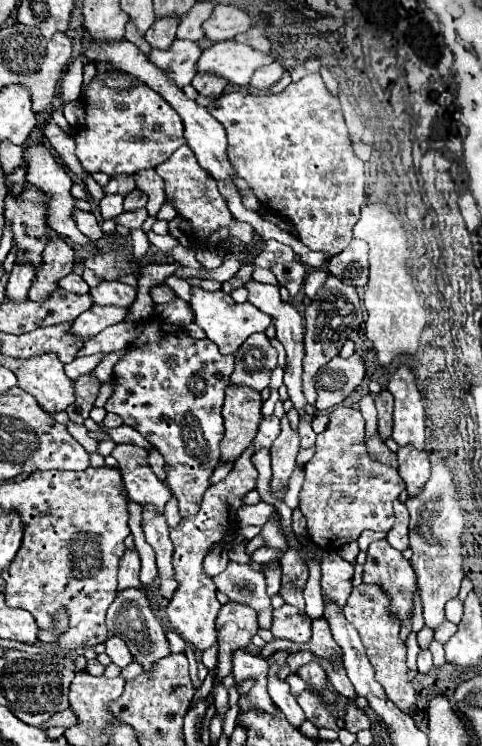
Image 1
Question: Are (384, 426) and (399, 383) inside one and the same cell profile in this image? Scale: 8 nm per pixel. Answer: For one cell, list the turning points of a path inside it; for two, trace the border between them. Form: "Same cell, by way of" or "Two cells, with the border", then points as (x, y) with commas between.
Two cells, with the border (387, 389), (393, 394), (395, 400), (393, 411), (393, 432), (391, 437)

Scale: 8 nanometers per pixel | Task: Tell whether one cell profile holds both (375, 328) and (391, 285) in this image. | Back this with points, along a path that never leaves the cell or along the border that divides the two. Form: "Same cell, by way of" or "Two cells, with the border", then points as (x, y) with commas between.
Same cell, by way of (380, 306)

